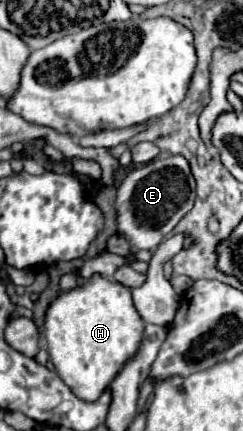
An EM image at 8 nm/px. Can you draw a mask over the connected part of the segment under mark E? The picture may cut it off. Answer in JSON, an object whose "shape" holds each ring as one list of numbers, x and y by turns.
{"shape":[[164,155,130,171,116,193,118,233,136,251,152,251,194,205,196,183,182,155]]}

